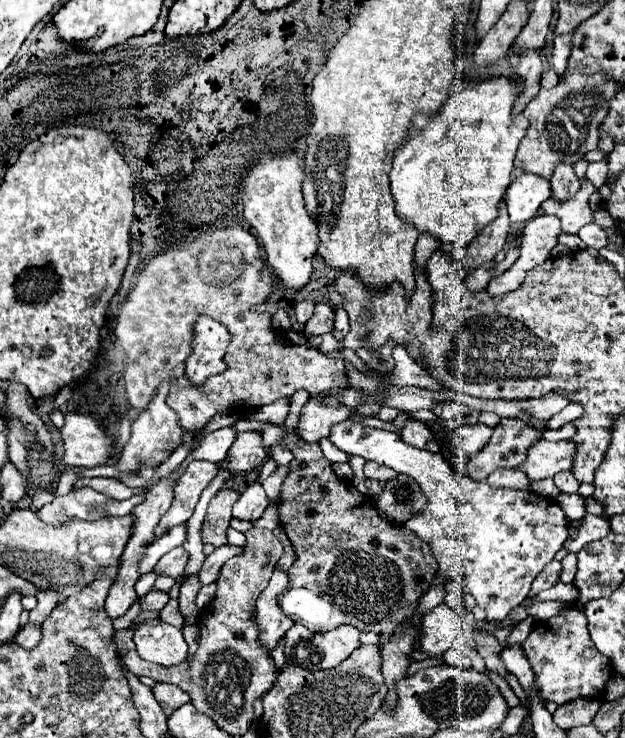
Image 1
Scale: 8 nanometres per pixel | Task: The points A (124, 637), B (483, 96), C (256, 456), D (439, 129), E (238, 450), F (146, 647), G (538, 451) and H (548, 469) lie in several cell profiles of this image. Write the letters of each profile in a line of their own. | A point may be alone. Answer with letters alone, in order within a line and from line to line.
A
B D
C E
F
G H

